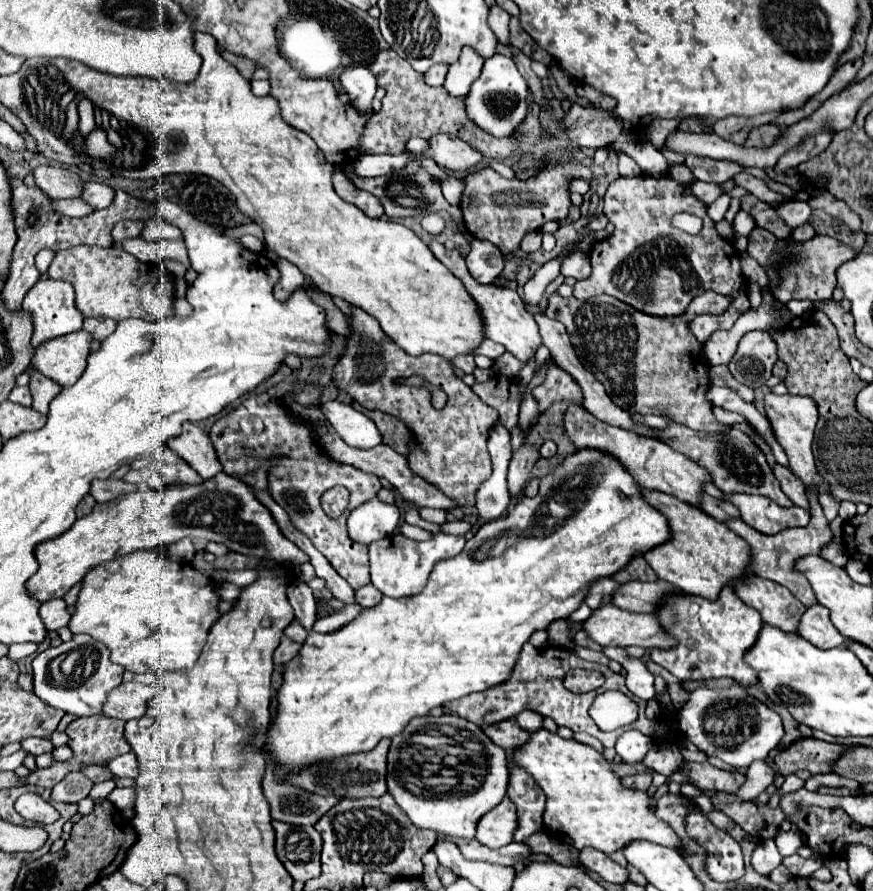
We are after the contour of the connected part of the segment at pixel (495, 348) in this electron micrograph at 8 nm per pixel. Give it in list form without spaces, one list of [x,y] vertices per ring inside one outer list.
[[[485,338],[479,346],[477,346],[477,354],[483,354],[483,356],[487,356],[487,358],[491,358],[491,360],[495,360],[497,356],[501,356],[505,352],[505,348],[501,346],[501,344],[495,344],[493,340],[489,340],[489,338]]]

